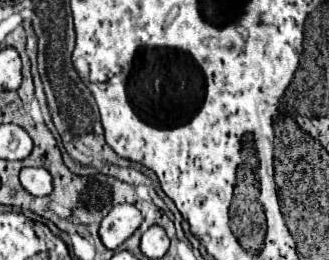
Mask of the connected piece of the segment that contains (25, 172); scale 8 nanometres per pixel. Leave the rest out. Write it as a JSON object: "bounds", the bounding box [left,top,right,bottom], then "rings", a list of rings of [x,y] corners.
{"bounds":[21,167,53,195],"rings":[[[23,167],[21,169],[21,185],[31,195],[49,195],[53,191],[51,173],[43,167]]]}

